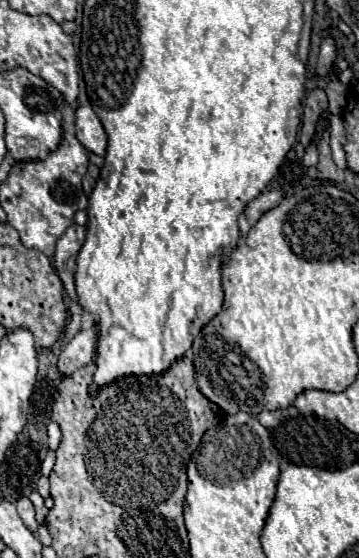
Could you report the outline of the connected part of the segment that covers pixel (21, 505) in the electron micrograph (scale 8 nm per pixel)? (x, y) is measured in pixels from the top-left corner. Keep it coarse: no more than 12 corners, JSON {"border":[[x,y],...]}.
{"border":[[26,496],[16,500],[22,522],[32,532],[38,524],[34,518],[34,506]]}

